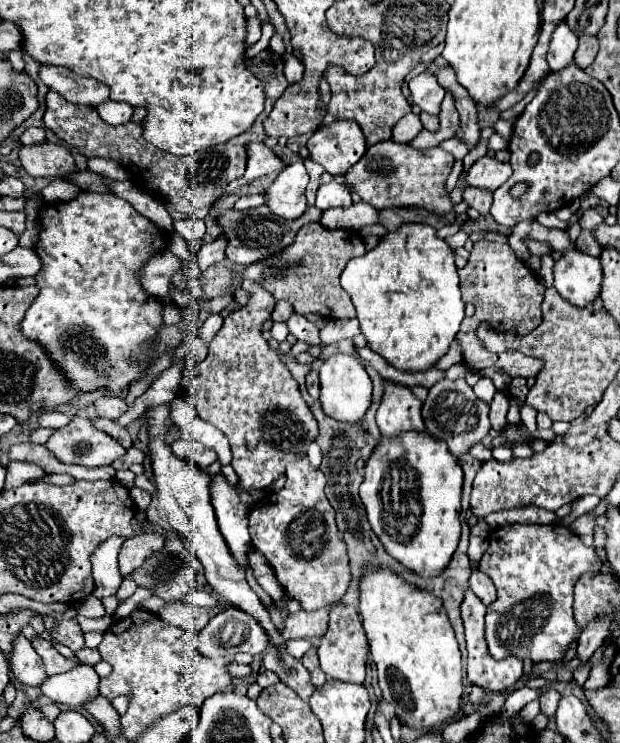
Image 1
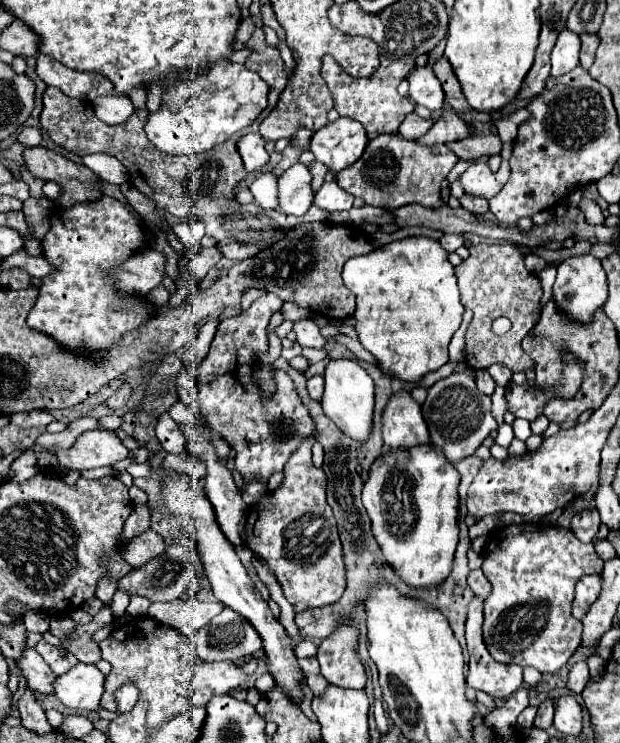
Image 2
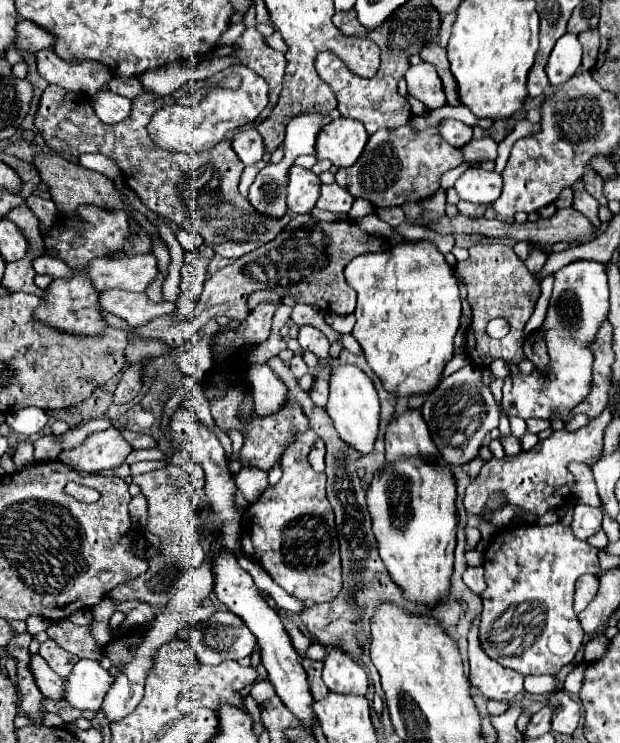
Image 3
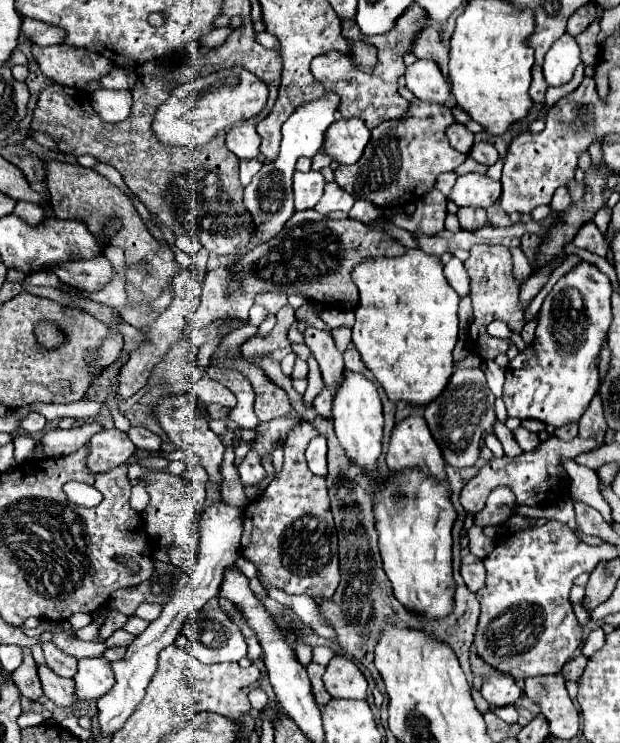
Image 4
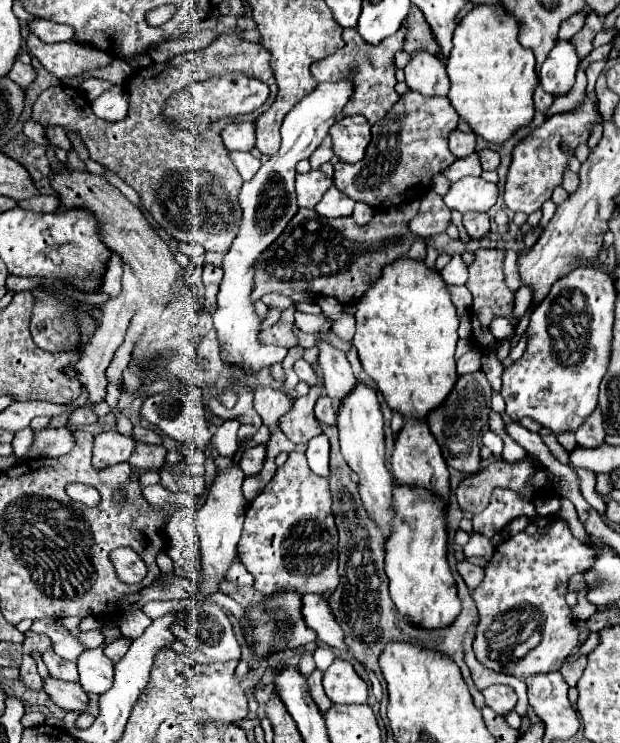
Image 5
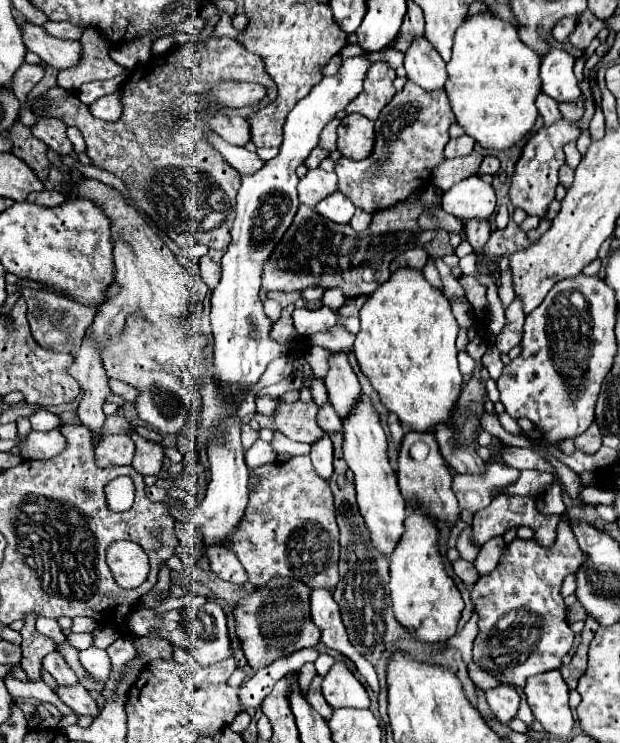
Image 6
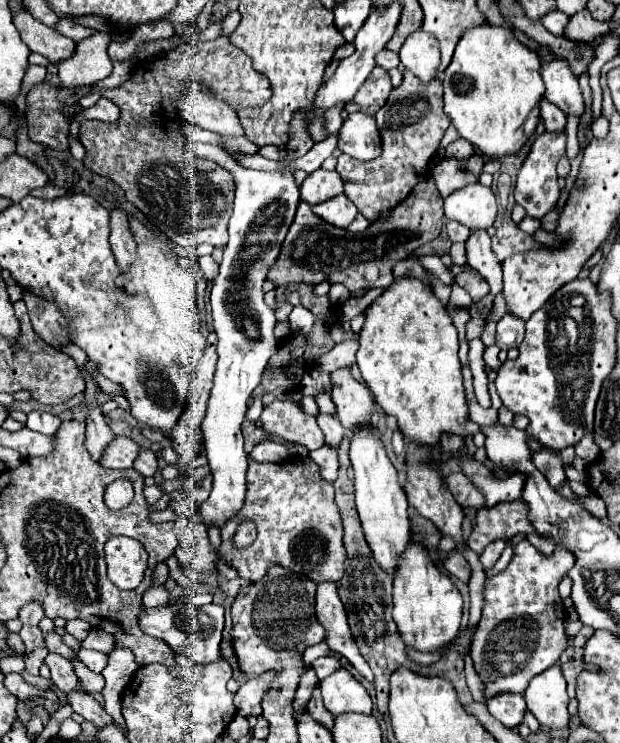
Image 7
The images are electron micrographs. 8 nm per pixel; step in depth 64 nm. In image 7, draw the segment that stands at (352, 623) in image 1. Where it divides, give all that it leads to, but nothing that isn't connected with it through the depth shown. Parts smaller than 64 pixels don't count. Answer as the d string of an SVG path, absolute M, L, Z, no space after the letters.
M338 668L328 678L324 678L320 688L324 706L334 716L344 712L372 712L372 700L366 688L346 668Z

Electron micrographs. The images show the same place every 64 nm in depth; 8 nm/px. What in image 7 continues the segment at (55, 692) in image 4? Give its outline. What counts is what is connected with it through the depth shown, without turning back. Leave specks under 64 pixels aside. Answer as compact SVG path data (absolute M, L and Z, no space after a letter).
M74 690L66 694L66 702L74 708L74 712L78 712L84 720L92 722L94 726L104 726L108 722L112 722L112 716L106 714L106 710L84 690Z

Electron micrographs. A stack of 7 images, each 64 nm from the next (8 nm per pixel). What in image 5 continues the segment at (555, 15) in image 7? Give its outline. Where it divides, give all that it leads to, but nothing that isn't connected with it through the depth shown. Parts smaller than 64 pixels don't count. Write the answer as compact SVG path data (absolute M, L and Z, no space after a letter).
M582 10L582 12L572 14L572 16L560 26L560 34L558 34L558 38L566 38L566 40L570 40L574 34L578 34L578 32L582 30L584 22L586 22L586 16L588 16L588 10Z

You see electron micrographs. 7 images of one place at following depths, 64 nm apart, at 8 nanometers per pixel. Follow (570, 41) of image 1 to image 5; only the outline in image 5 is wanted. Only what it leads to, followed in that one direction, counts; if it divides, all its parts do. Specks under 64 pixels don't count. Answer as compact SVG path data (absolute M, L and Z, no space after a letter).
M558 40L540 68L542 88L550 94L566 94L574 86L578 54L570 40Z

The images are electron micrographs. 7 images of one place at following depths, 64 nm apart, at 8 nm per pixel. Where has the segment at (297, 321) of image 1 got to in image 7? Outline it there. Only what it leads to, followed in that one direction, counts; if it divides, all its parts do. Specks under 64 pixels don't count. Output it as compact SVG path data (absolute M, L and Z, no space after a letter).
M348 366L338 368L330 374L332 380L332 402L336 404L336 416L346 430L354 430L360 424L372 420L374 404L366 386L362 386L350 372Z

